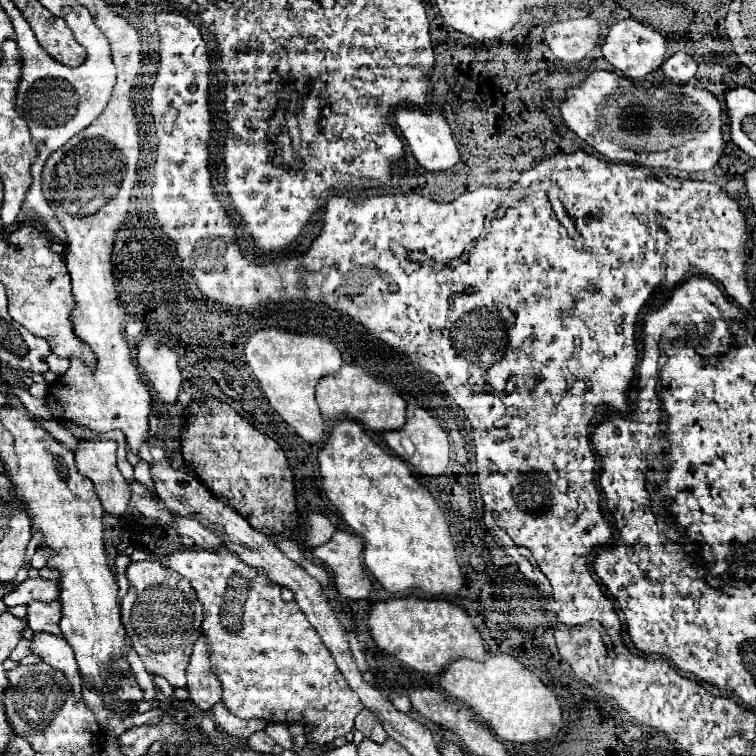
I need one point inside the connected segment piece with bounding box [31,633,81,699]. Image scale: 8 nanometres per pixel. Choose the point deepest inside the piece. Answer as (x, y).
(54, 650)

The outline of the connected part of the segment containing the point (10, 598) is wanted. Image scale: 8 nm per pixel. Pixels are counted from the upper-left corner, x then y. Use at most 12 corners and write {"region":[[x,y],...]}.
{"region":[[25,579],[3,597],[7,607],[57,601],[57,579]]}

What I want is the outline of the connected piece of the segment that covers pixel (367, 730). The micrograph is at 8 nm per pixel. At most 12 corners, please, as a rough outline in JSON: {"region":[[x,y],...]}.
{"region":[[369,709],[355,717],[355,729],[367,739],[383,743],[387,733]]}

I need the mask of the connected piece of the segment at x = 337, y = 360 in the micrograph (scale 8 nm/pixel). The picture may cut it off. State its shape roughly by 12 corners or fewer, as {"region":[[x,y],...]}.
{"region":[[271,327],[243,355],[275,413],[307,443],[325,419],[315,385],[343,365],[325,335]]}

